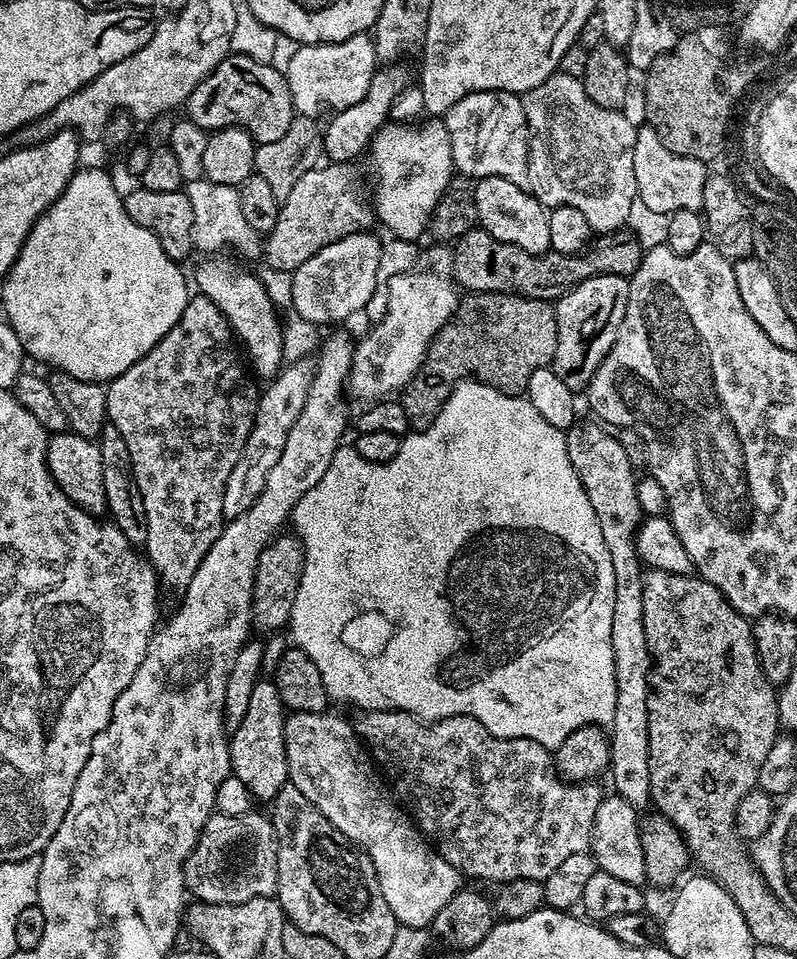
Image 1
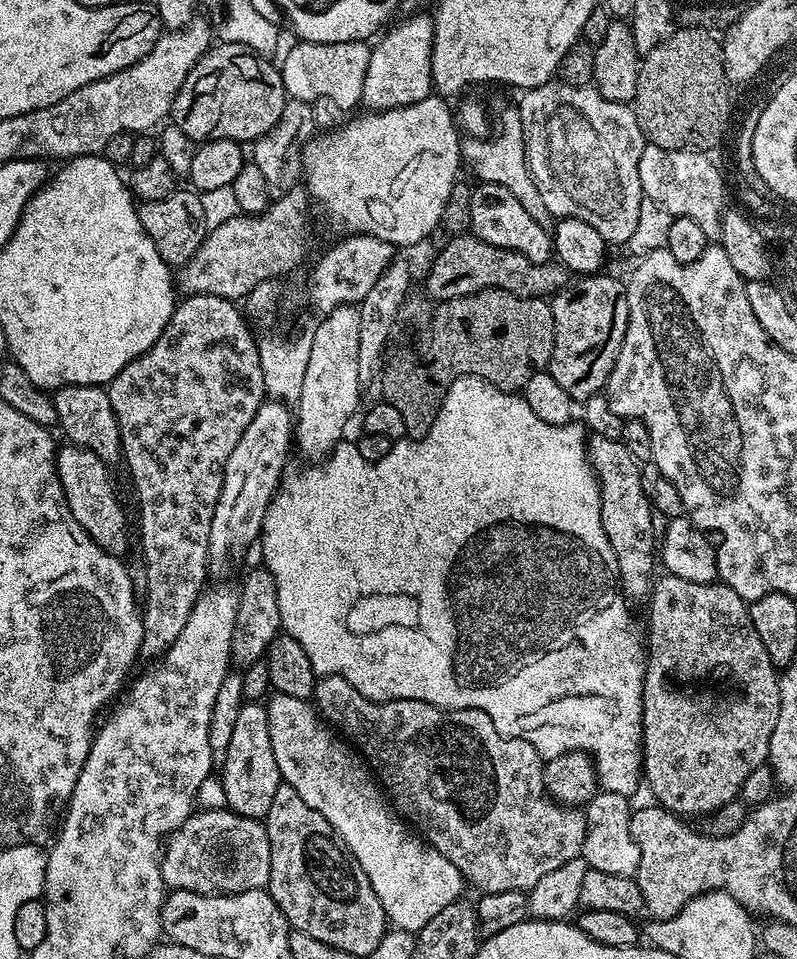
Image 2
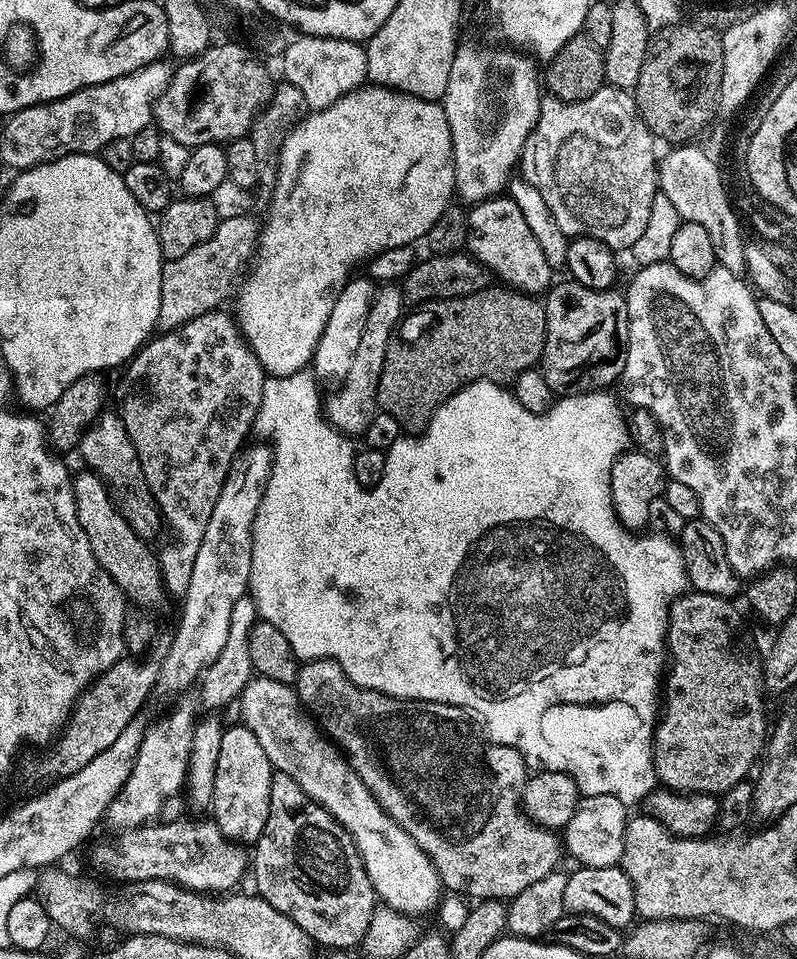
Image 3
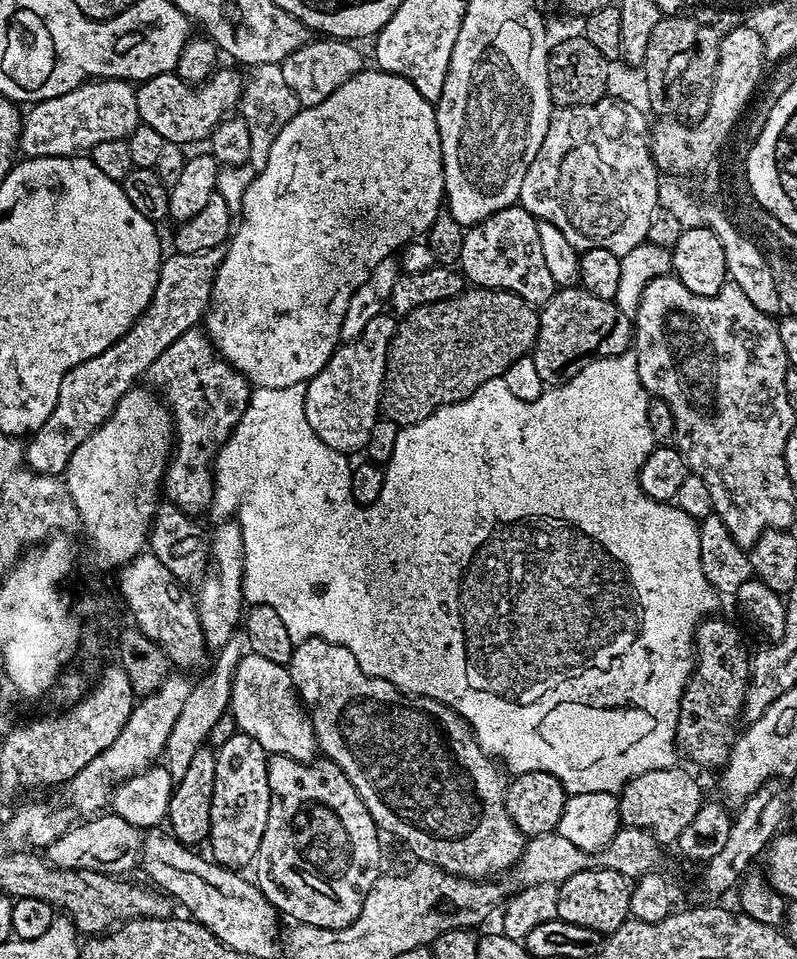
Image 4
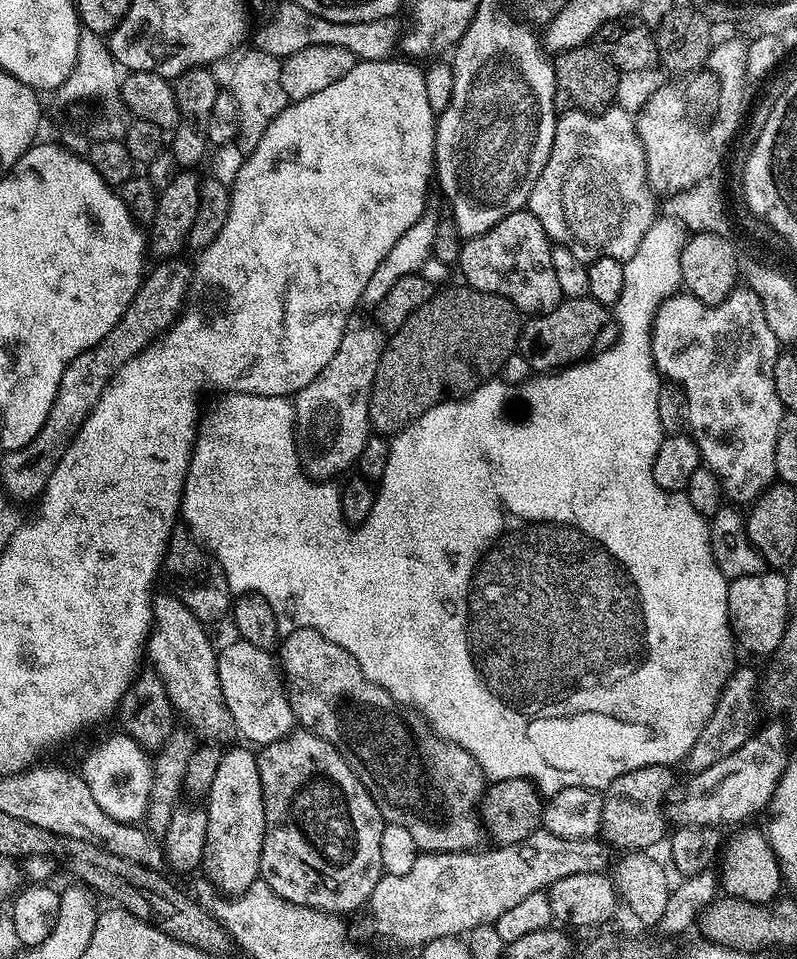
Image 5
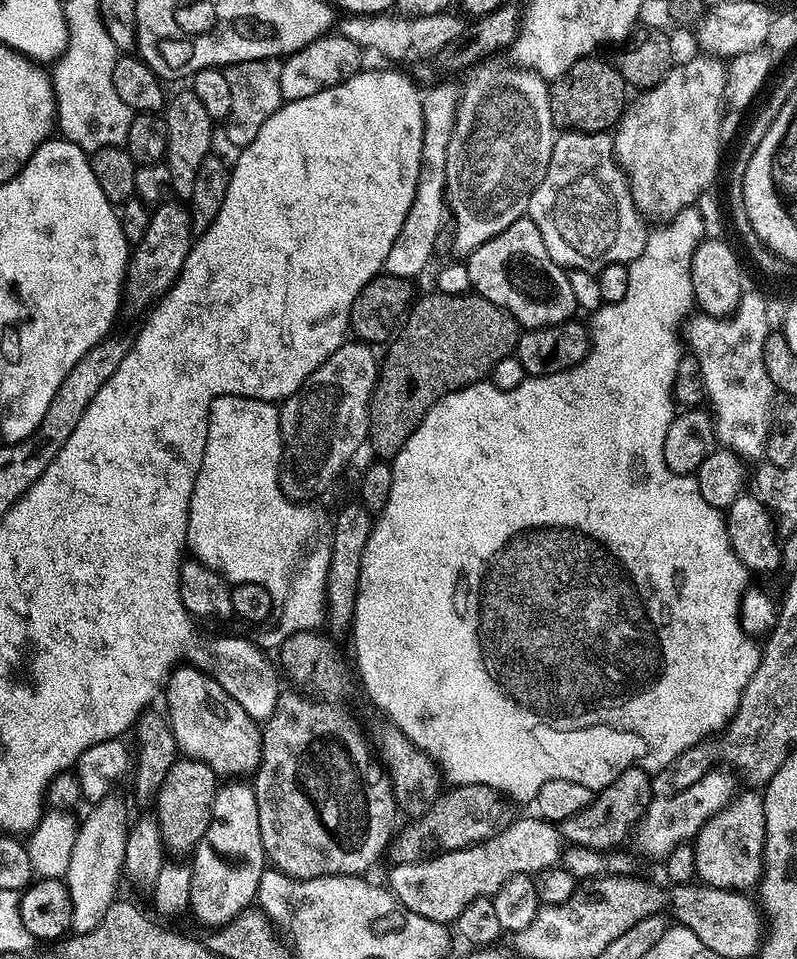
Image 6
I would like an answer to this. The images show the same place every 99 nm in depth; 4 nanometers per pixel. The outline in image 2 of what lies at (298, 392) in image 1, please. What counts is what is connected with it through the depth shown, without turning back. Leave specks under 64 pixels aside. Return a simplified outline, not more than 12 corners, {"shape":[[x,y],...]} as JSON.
{"shape":[[272,398],[224,467],[209,557],[257,543],[294,448]]}

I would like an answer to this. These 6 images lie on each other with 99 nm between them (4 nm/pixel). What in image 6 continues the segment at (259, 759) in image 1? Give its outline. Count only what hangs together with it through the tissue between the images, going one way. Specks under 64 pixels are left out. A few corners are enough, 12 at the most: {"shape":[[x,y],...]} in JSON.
{"shape":[[216,789],[190,912],[223,926],[266,871],[256,789]]}

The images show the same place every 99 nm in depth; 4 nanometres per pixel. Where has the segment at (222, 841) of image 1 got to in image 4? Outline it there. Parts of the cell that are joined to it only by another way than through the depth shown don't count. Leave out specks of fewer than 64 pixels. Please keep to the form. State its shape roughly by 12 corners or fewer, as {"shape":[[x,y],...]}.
{"shape":[[115,814],[69,827],[42,856],[54,868],[123,877],[141,829]]}

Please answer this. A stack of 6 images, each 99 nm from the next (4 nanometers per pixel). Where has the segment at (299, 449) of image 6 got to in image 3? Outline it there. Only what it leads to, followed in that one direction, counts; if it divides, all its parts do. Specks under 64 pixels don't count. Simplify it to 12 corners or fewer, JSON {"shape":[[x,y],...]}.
{"shape":[[399,283],[377,287],[328,423],[349,438],[377,414],[386,346],[405,312]]}

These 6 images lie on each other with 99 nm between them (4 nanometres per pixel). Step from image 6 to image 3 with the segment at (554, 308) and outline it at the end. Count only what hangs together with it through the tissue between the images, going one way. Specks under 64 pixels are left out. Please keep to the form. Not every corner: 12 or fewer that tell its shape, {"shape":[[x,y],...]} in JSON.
{"shape":[[507,194],[467,209],[470,255],[544,294],[554,270]]}

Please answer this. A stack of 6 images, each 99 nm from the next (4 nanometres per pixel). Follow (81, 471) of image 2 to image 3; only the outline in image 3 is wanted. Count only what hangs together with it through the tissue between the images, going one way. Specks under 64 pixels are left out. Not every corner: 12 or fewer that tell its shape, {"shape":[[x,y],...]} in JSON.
{"shape":[[76,472],[76,513],[94,558],[133,605],[166,600],[160,557],[108,485]]}

